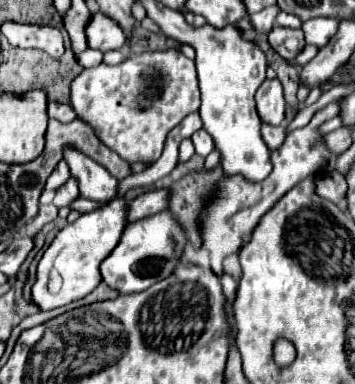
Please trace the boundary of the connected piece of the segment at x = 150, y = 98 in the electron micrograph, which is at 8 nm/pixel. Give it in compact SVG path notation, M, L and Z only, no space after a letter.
M160 50L160 52L142 52L132 54L116 66L100 64L96 68L84 70L74 78L70 86L70 104L74 106L80 120L92 126L98 140L114 150L126 162L156 162L162 154L164 140L168 132L188 114L198 112L200 108L200 90L196 80L194 60L186 58L180 50Z

